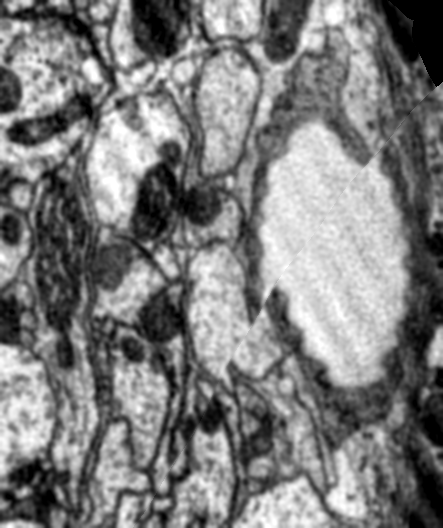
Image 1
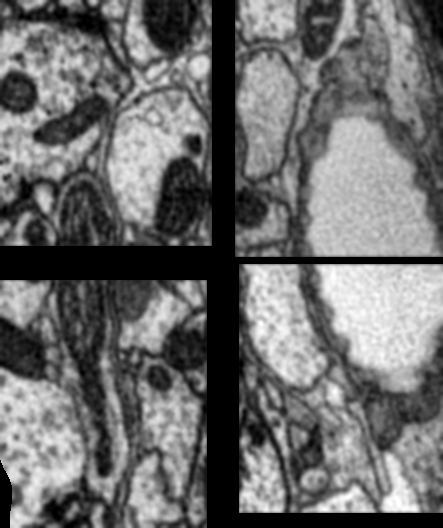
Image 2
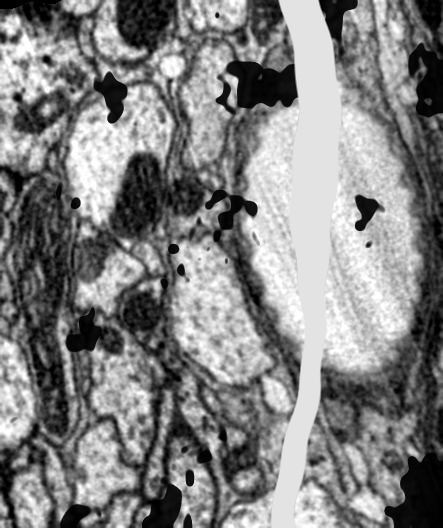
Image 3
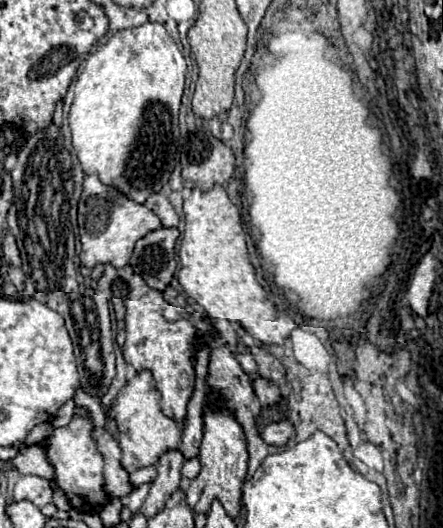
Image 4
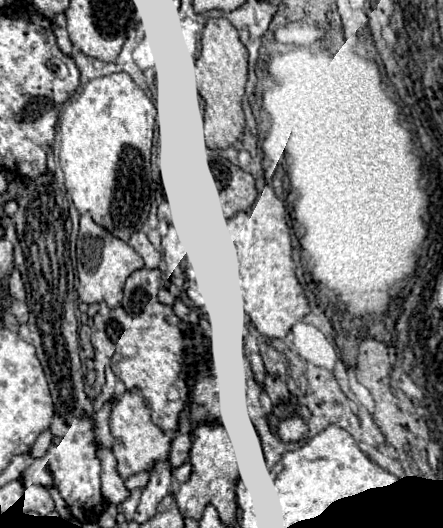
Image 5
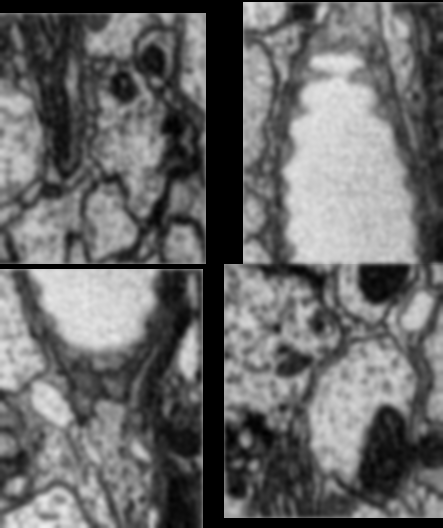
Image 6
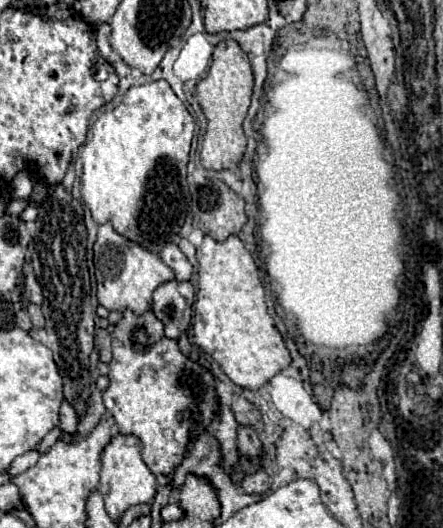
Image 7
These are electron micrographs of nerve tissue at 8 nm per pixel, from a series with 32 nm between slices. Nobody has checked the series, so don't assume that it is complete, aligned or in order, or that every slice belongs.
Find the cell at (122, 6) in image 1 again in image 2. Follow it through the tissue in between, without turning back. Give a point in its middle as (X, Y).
(165, 12)

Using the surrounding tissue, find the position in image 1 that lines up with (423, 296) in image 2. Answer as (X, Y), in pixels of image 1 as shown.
(381, 292)

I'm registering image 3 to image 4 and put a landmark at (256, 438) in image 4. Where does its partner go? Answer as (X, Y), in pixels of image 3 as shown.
(224, 485)

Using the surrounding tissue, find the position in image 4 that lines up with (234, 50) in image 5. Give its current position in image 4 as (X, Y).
(232, 22)

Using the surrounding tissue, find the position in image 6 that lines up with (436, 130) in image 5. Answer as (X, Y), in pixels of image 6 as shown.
(442, 195)

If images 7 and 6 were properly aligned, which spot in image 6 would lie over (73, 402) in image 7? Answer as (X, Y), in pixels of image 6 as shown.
(57, 151)

